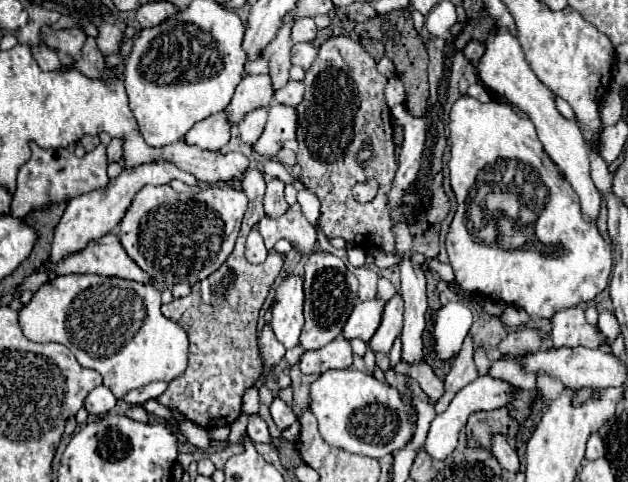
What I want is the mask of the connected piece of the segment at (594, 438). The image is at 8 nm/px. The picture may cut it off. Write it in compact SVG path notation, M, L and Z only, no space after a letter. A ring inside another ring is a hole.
M592 434L588 440L588 446L586 446L586 460L596 460L602 456L604 456L604 442L598 434Z

